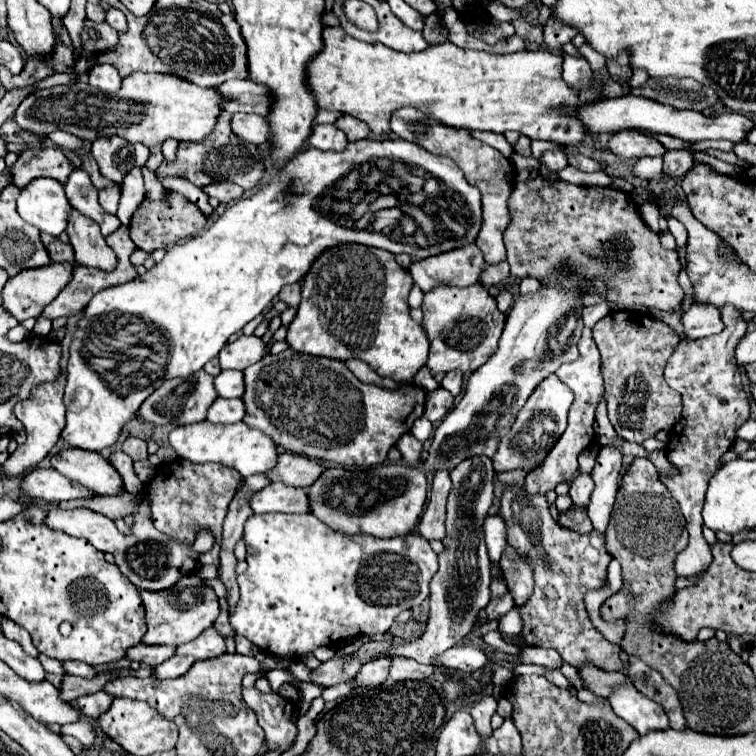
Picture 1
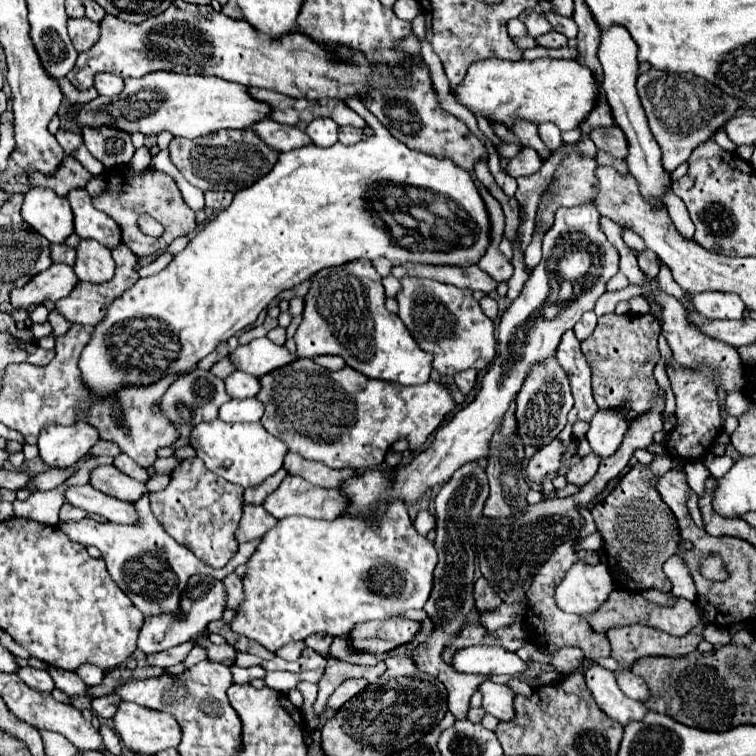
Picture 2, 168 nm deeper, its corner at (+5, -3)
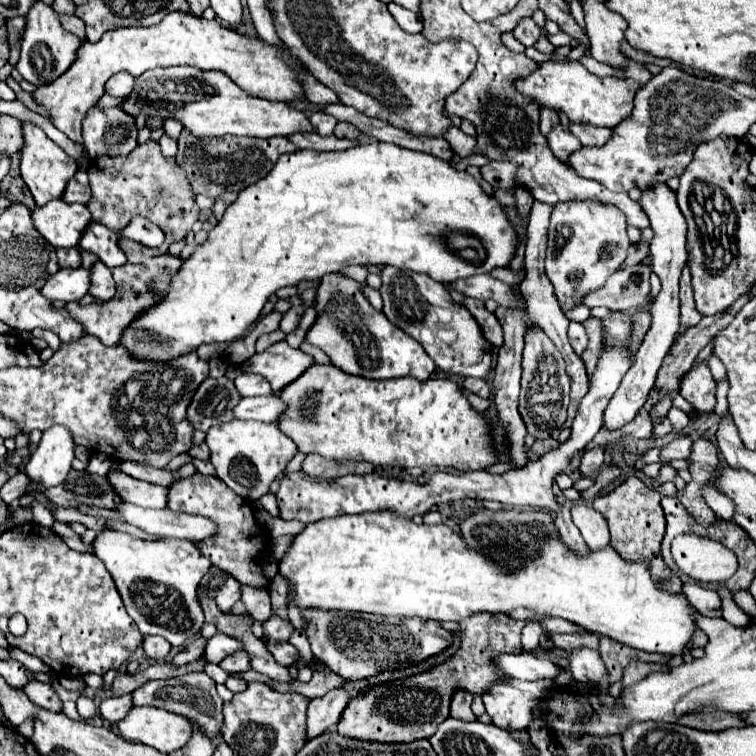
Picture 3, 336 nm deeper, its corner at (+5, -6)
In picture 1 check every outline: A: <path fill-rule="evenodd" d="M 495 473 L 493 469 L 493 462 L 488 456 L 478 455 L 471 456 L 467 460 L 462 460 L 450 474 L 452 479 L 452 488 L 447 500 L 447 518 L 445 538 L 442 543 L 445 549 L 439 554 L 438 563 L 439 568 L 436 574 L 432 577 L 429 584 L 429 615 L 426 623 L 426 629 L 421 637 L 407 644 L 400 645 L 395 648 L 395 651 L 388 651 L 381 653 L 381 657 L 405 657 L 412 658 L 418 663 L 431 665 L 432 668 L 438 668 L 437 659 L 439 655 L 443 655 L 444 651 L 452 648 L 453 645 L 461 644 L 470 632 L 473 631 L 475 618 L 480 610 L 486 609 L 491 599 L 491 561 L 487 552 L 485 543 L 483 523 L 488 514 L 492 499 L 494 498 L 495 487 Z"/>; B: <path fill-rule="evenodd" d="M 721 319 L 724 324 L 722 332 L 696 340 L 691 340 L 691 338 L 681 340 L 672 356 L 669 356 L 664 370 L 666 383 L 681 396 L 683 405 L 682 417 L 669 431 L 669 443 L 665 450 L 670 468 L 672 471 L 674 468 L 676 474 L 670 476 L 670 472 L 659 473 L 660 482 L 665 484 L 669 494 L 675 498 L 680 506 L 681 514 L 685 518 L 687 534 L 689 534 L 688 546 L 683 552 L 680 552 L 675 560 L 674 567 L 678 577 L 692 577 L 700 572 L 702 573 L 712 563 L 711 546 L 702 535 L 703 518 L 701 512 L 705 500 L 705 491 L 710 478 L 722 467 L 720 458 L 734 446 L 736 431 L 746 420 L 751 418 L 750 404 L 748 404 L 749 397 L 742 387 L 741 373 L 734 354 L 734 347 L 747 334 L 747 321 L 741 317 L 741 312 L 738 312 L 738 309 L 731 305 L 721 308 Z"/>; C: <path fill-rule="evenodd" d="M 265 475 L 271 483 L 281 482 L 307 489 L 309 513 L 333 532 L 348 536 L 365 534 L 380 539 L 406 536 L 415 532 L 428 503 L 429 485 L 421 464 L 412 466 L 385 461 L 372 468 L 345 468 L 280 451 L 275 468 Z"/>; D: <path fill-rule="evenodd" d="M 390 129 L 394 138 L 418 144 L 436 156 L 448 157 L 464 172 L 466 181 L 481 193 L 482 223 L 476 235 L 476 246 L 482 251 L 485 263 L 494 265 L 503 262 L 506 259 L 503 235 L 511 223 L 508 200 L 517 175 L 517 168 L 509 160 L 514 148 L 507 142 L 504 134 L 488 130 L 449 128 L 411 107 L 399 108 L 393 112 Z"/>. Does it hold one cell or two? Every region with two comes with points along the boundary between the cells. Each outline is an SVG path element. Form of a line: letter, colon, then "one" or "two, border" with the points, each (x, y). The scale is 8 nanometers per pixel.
A: one
B: one
C: two, border (328, 465), (318, 477), (307, 489)
D: two, border (469, 129), (468, 131), (474, 137), (495, 147), (508, 158)

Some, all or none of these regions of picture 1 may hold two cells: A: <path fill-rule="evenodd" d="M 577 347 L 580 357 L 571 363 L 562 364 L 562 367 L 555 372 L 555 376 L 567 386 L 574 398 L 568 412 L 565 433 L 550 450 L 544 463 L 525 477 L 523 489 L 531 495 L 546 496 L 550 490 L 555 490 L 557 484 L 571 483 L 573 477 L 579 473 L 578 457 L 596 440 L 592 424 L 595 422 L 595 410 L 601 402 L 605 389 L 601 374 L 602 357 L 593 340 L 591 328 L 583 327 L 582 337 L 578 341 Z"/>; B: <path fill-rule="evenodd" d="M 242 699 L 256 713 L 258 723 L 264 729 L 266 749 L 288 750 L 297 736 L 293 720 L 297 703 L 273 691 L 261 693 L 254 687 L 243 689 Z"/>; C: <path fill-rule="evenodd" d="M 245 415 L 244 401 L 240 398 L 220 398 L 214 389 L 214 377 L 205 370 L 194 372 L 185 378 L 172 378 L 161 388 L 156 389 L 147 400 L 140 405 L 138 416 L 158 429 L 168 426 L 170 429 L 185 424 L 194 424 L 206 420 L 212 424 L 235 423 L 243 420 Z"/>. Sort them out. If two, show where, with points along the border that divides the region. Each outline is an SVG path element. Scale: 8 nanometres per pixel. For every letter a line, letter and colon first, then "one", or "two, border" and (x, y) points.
A: one
B: one
C: two, border (218, 397), (207, 408), (204, 415), (205, 419)

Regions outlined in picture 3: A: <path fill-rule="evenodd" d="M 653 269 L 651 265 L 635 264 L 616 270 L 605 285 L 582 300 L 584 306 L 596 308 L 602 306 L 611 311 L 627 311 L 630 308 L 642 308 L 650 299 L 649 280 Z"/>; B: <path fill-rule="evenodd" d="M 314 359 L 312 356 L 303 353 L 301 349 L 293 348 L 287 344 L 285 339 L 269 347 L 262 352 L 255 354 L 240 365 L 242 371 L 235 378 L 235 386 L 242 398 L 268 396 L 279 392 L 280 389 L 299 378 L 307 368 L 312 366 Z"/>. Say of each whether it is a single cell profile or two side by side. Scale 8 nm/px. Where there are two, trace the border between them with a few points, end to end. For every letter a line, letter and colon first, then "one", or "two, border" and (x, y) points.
A: one
B: two, border (242, 371), (259, 373), (268, 382), (273, 393)

